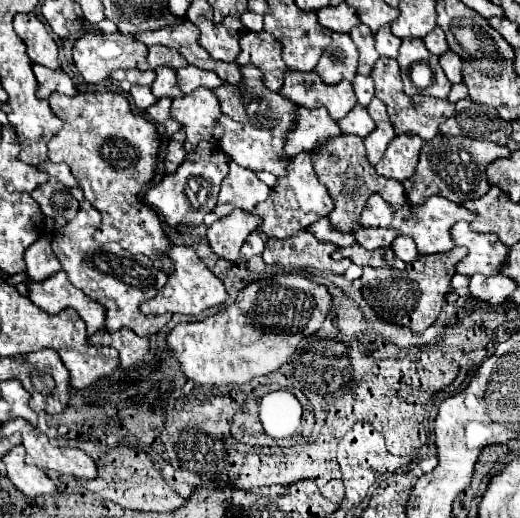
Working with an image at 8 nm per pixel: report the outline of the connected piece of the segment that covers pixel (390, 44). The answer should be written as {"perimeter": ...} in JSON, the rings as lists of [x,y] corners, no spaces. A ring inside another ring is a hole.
{"perimeter":[[[390,25],[382,27],[378,33],[374,33],[376,39],[376,51],[382,57],[398,57],[398,47],[400,47],[400,39],[396,35],[392,35]]]}

